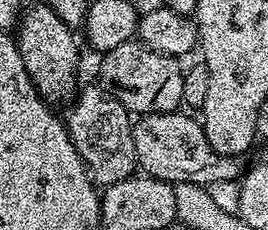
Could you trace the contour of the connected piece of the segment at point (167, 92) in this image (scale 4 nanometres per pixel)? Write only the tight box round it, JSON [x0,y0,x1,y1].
[99,39,184,114]

